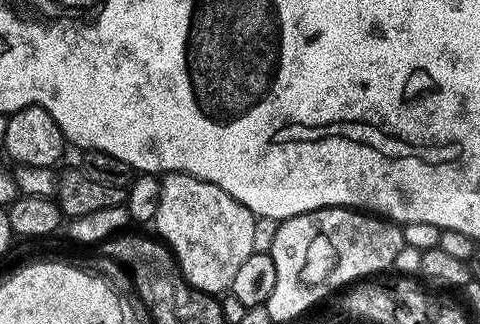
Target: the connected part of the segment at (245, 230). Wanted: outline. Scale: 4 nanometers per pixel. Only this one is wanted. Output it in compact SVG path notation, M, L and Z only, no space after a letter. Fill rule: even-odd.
M168 173L162 178L159 186L159 202L153 222L154 232L158 234L164 245L171 250L180 273L186 277L189 284L203 293L219 295L230 288L233 275L237 275L237 267L249 259L249 255L256 252L255 224L257 218L250 213L233 195L221 191L213 183L205 179L197 179L188 173Z

